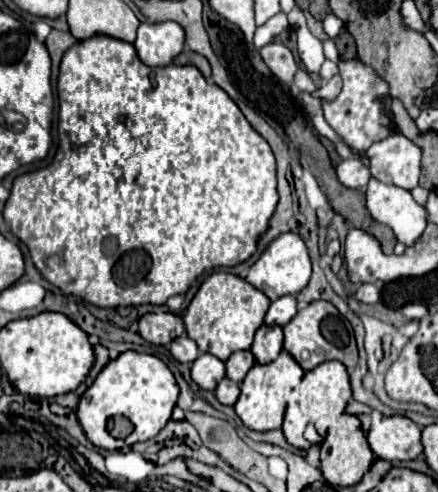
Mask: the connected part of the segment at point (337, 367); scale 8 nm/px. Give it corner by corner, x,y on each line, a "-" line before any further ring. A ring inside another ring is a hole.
330,360
330,362
322,362
320,366
316,366
314,370
306,372
296,396
290,400
290,404
286,406
286,414
284,414
284,424
282,424
282,432
286,436
286,440
300,448
306,450
310,446
310,442
304,438
304,430
308,424
314,424
318,432
326,434
326,422
330,418
336,418
344,412
348,400
352,398
350,392
350,384
348,384
348,372
346,366
338,360

